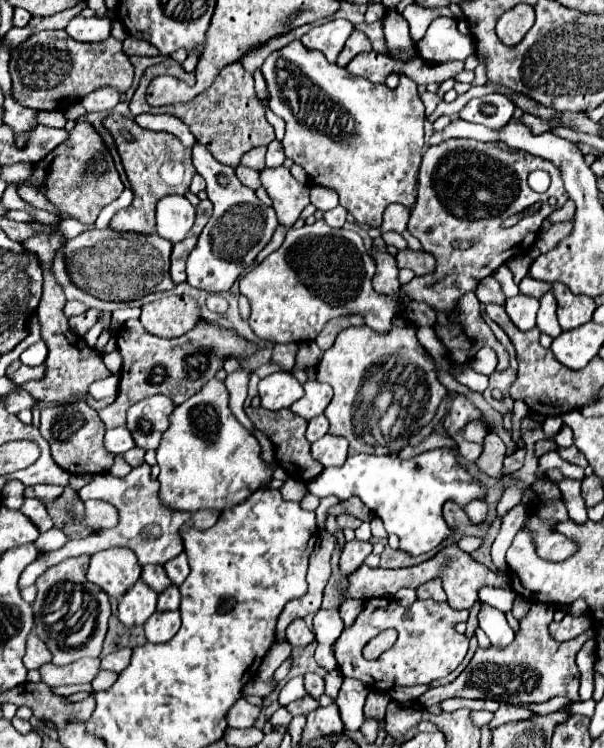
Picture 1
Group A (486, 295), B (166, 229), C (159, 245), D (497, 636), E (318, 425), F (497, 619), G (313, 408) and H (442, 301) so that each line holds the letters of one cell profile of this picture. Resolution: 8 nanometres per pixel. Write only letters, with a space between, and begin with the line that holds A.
A
B
C
D F
E
G
H

